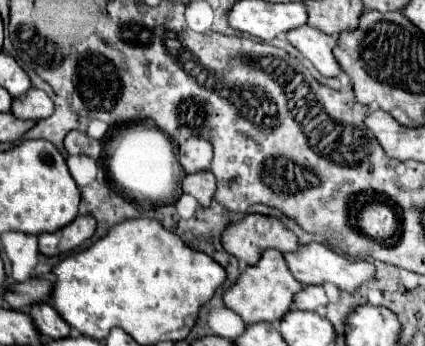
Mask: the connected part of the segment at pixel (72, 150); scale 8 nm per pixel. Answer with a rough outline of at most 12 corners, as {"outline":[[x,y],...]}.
{"outline":[[72,130],[66,134],[68,154],[98,158],[102,146],[88,134]]}

